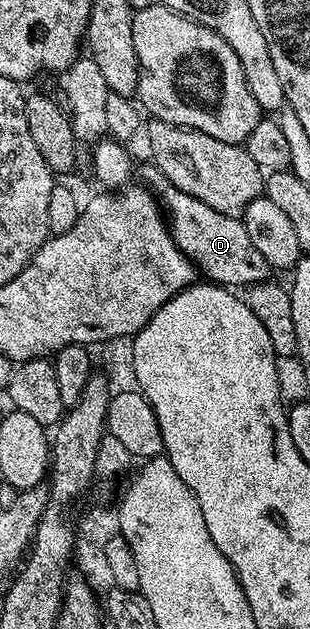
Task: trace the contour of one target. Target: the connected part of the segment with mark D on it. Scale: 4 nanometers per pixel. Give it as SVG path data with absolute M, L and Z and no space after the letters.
M155 176L152 189L160 198L165 212L168 214L170 233L178 245L178 250L193 261L197 272L202 273L203 278L209 279L213 284L223 287L249 287L267 280L272 273L271 267L264 255L256 251L252 244L252 238L248 236L246 225L241 216L233 213L221 213L208 203L200 203L192 195L180 191L170 183L167 177Z

